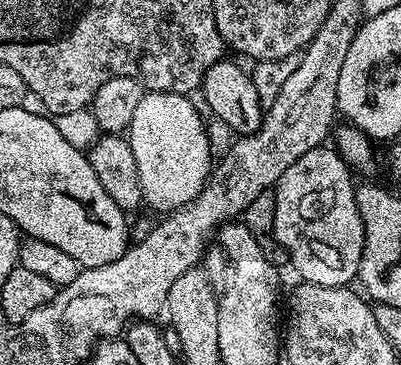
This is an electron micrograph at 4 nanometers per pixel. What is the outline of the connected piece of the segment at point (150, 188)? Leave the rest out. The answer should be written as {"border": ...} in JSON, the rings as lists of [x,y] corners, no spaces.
{"border":[[[153,91],[144,94],[141,105],[137,105],[137,113],[133,113],[133,121],[129,128],[129,138],[133,157],[137,161],[137,177],[141,177],[144,204],[158,213],[170,213],[183,207],[201,193],[201,189],[211,178],[213,158],[211,159],[211,139],[207,136],[207,127],[199,116],[197,108],[186,95],[175,95],[171,91]]]}

